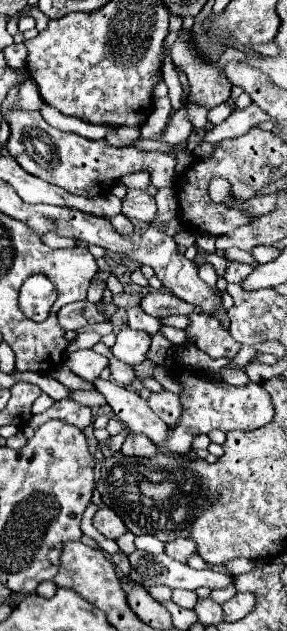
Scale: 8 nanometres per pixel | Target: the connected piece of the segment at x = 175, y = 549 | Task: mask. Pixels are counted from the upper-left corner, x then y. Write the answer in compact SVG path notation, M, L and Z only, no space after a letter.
M177 538L175 542L169 542L169 544L165 546L165 552L167 552L171 558L175 558L175 560L187 562L187 558L189 558L191 554L195 554L195 544L193 544L191 540L187 540L187 538Z

